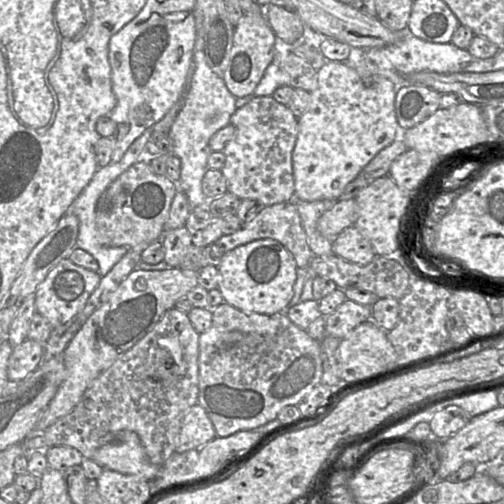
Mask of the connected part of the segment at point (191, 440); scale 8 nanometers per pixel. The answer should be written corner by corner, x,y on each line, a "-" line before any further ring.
199,404
190,407
185,413
176,439
176,453
200,448
217,437
214,426
205,409

